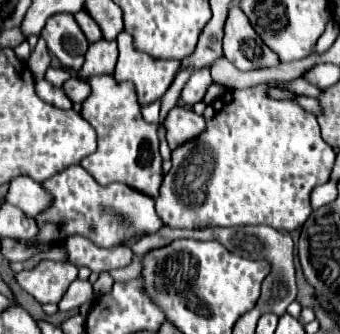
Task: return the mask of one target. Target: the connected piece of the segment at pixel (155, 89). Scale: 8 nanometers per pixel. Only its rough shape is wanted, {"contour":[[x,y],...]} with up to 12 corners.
{"contour":[[117,35],[117,81],[133,81],[141,105],[165,95],[181,61],[155,59]]}

